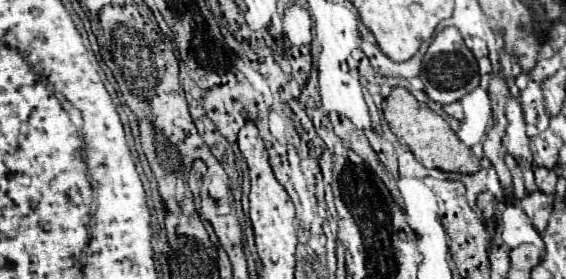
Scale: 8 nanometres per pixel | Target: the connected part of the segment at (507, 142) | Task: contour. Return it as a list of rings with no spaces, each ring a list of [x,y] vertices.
[[[508,97],[508,105],[506,105],[506,119],[508,119],[508,127],[506,127],[506,135],[502,137],[502,145],[504,149],[518,161],[518,165],[524,171],[524,185],[526,185],[526,195],[538,191],[536,183],[534,183],[534,175],[532,175],[532,153],[528,149],[528,137],[524,133],[524,113],[520,113],[520,97]]]

